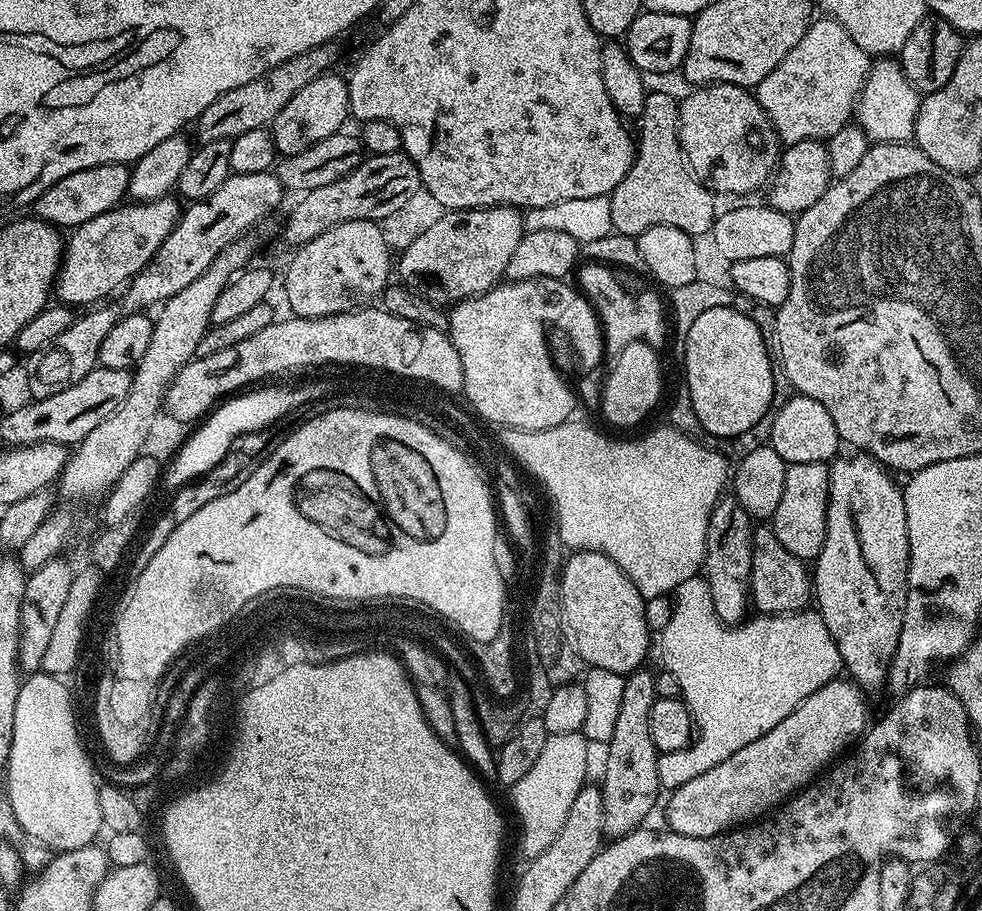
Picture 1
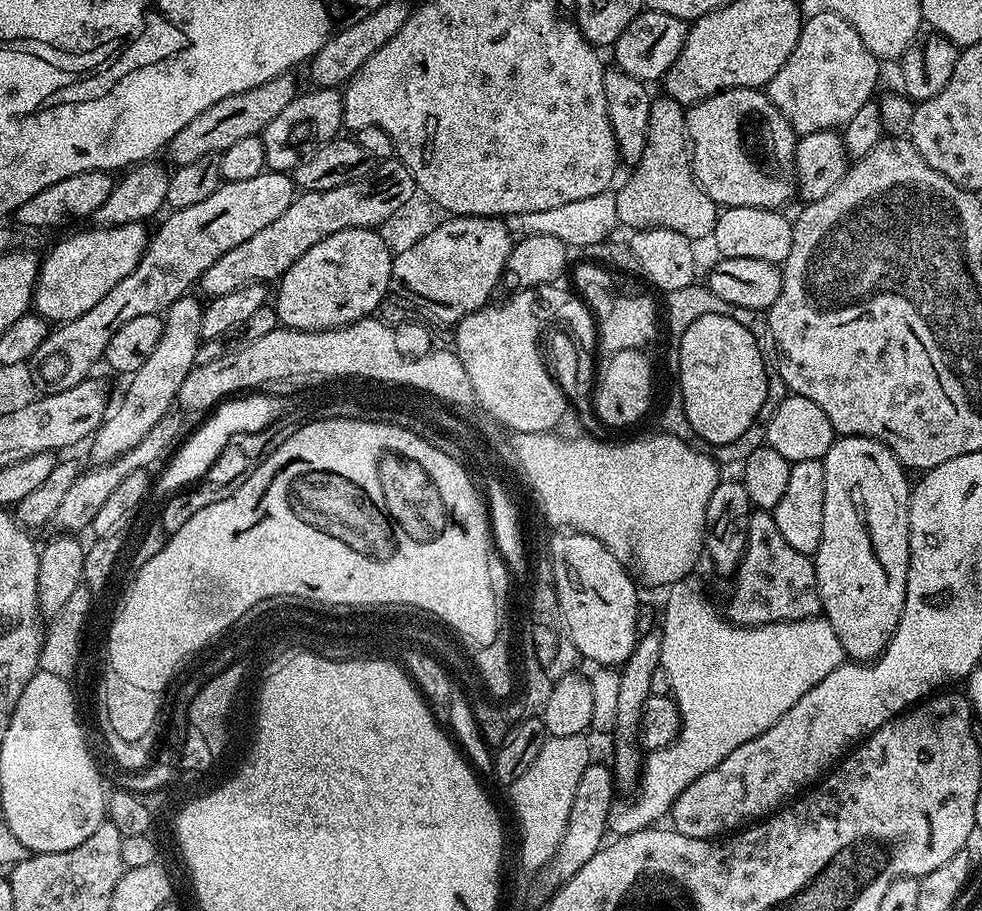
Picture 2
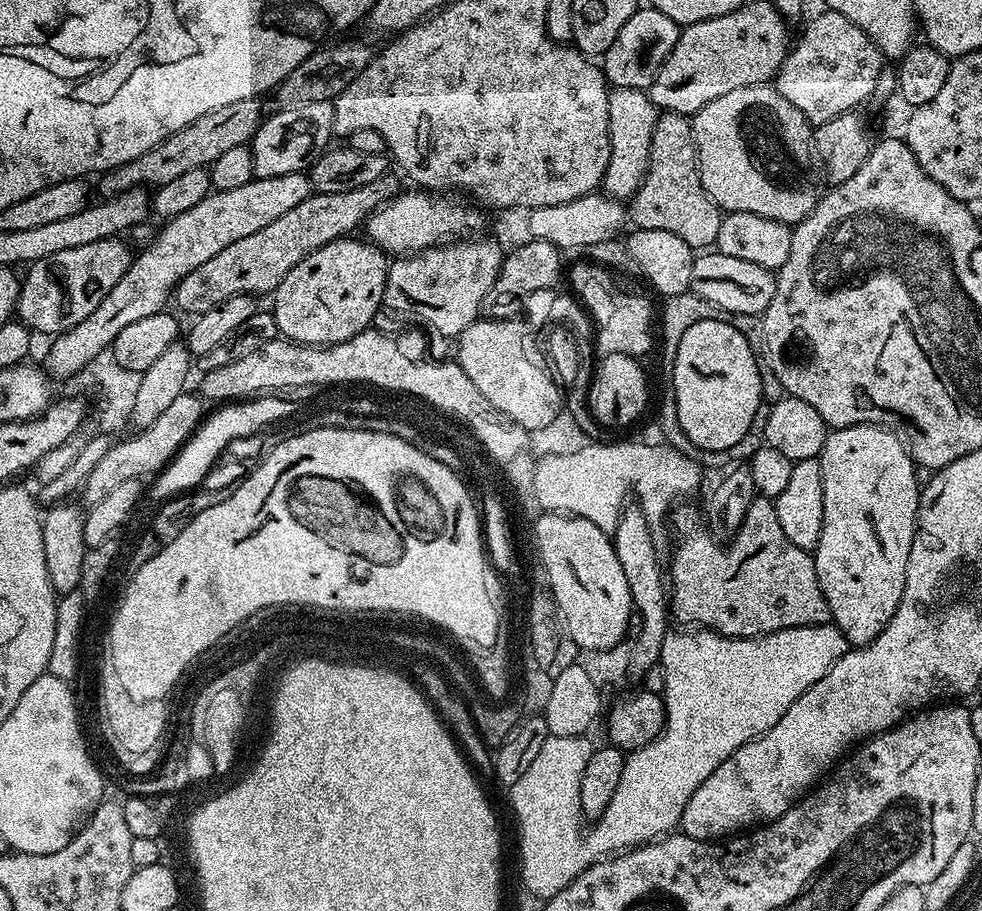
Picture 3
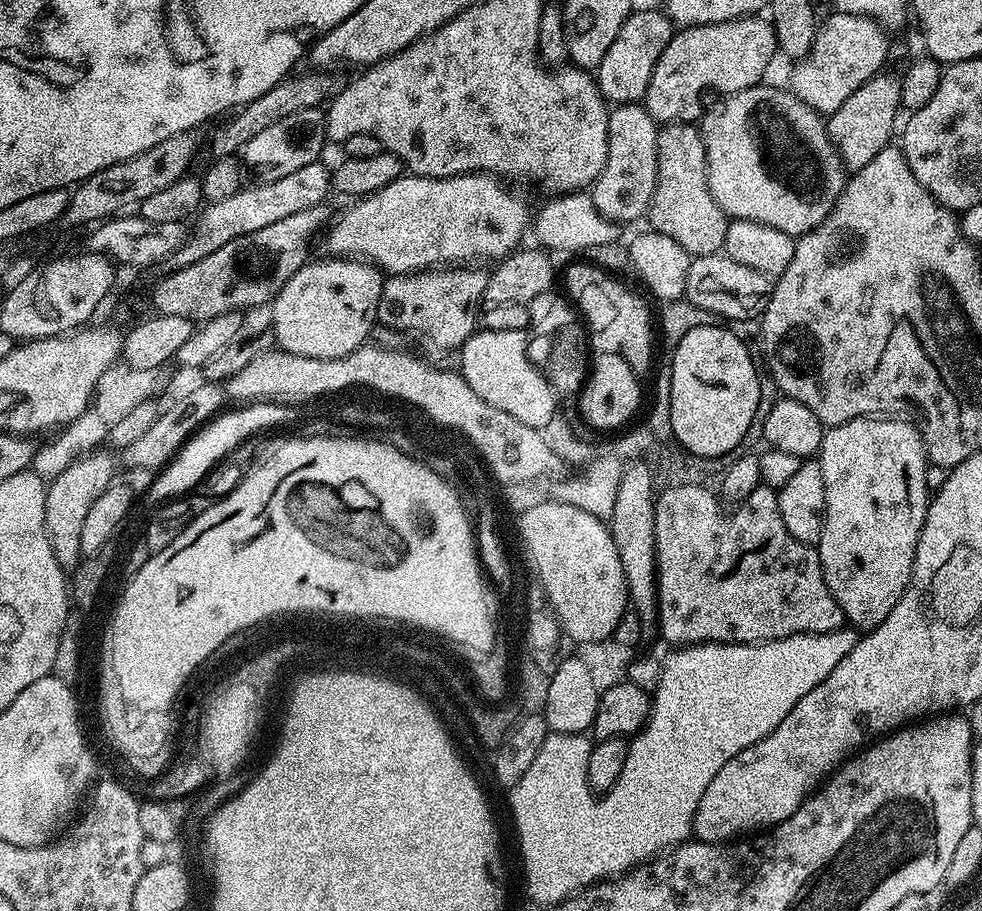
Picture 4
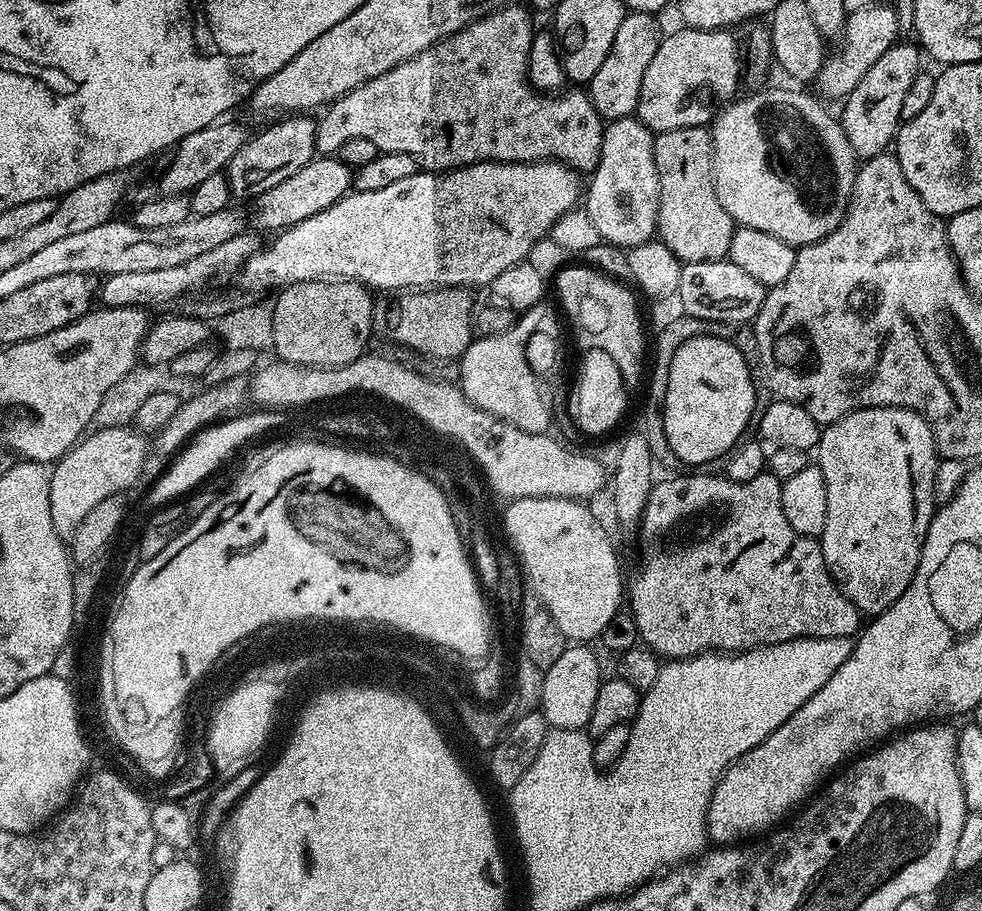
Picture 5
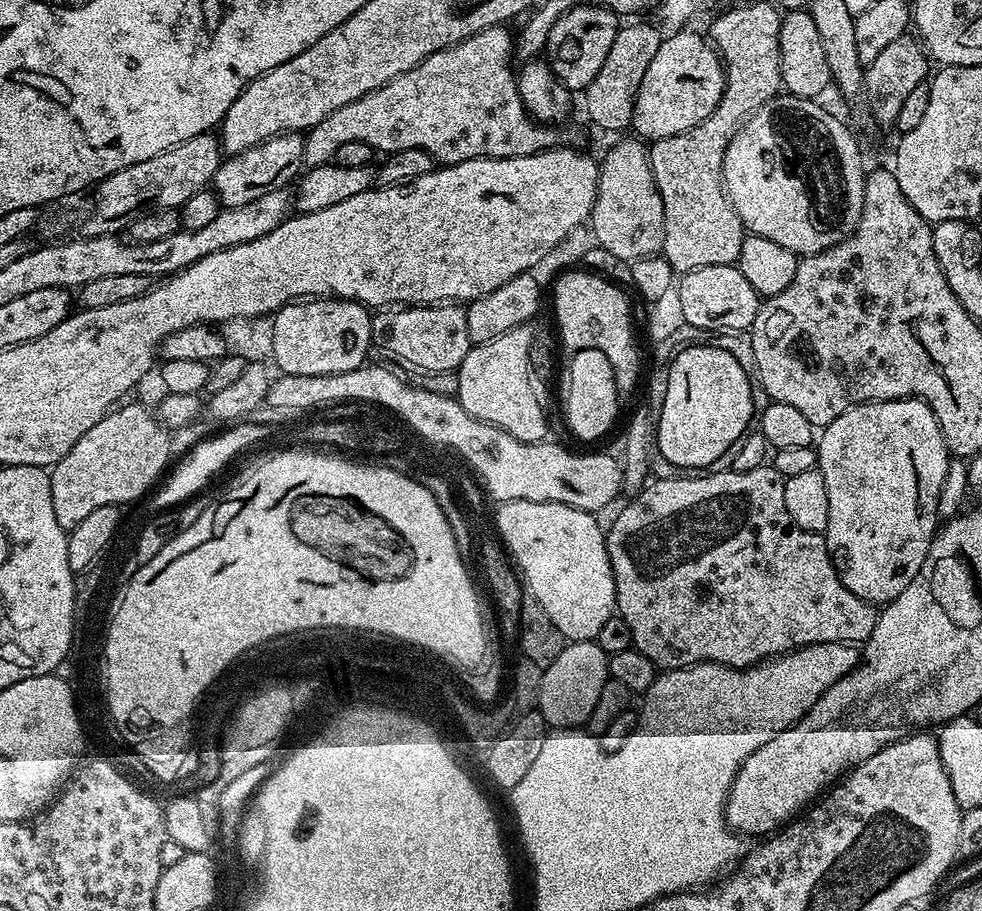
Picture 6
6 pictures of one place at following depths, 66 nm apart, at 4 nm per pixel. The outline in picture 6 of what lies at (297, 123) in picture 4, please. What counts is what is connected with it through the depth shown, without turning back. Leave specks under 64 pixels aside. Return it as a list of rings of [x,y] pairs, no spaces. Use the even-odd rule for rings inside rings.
[[[281,132],[242,153],[221,159],[211,187],[223,207],[243,206],[246,202],[254,202],[254,198],[262,198],[262,194],[270,190],[291,185],[291,180],[293,183],[301,175],[303,164],[304,136],[299,132]]]

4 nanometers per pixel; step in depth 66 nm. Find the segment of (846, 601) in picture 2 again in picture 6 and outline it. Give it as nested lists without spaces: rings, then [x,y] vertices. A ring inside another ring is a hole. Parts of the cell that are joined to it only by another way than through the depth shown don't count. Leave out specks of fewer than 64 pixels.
[[[915,398],[910,400],[875,400],[869,404],[859,404],[838,414],[838,418],[834,418],[834,422],[823,425],[821,432],[824,433],[821,436],[819,433],[818,436],[816,459],[822,478],[826,478],[826,494],[830,494],[830,522],[826,533],[828,547],[837,553],[840,551],[844,555],[842,579],[850,590],[850,594],[862,598],[867,604],[873,606],[886,605],[894,598],[898,598],[898,594],[902,594],[902,590],[906,590],[906,586],[910,586],[910,582],[914,582],[914,574],[918,574],[918,570],[922,570],[922,562],[926,562],[926,554],[932,545],[932,538],[938,531],[938,496],[942,491],[942,484],[946,479],[950,461],[950,453],[942,438],[940,423],[934,410],[930,410],[930,406],[925,400]]]

